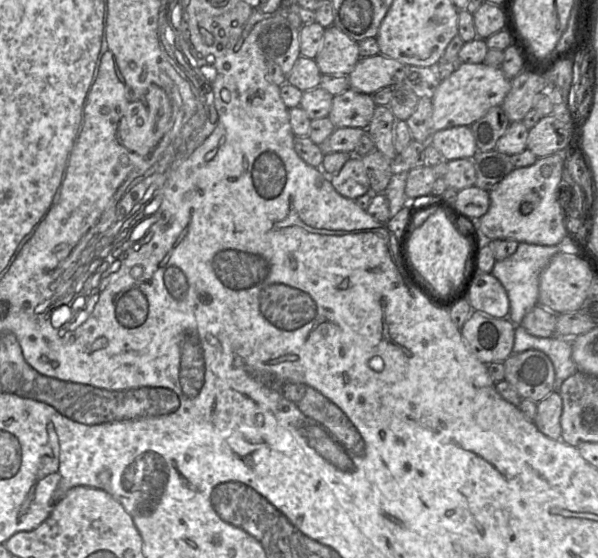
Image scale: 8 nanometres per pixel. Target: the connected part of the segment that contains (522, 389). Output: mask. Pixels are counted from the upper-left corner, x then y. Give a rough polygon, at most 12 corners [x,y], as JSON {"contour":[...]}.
{"contour":[[542,351],[511,354],[504,380],[537,403],[554,392],[554,367]]}

